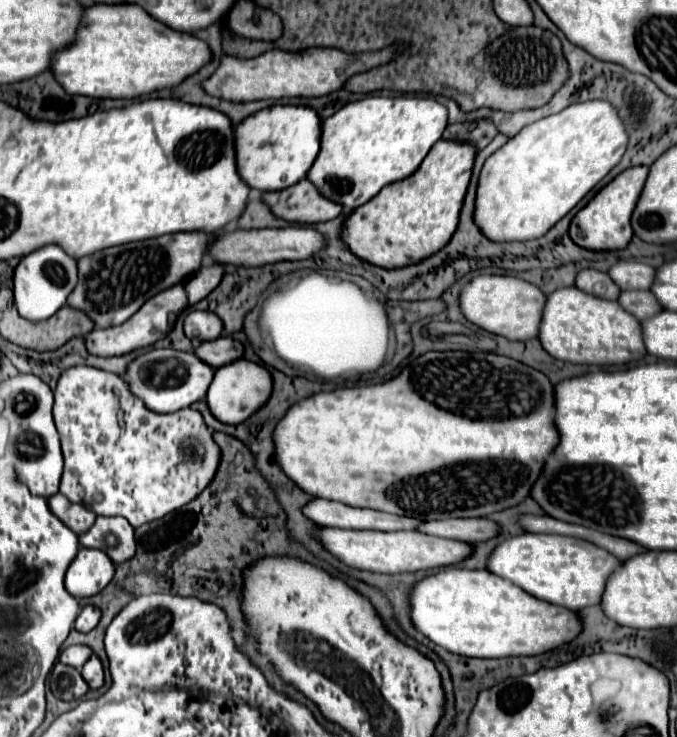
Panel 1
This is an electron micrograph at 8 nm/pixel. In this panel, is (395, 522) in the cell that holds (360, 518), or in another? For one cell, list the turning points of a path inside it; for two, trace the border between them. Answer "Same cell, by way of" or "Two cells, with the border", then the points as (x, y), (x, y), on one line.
Same cell, by way of (378, 524)

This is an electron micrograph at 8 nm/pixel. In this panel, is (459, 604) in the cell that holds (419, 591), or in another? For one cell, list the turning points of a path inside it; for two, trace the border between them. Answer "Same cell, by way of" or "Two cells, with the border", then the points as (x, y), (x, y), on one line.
Same cell, by way of (447, 608)

